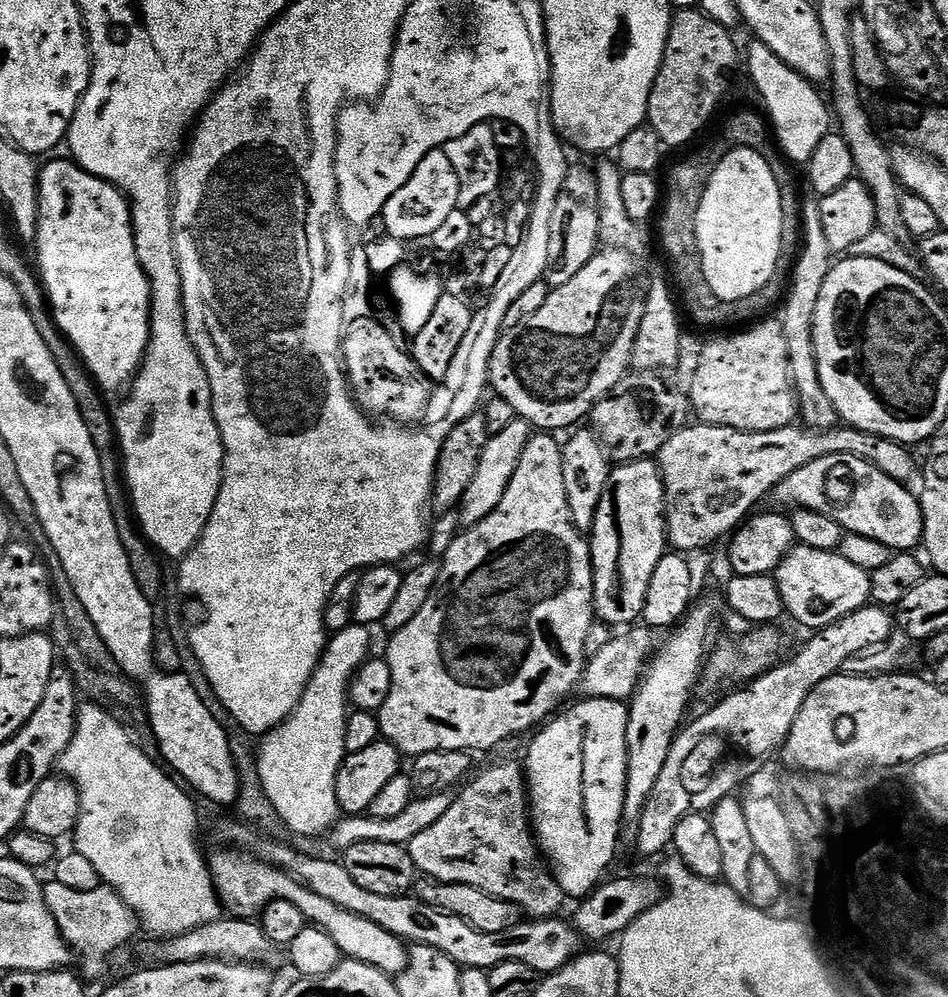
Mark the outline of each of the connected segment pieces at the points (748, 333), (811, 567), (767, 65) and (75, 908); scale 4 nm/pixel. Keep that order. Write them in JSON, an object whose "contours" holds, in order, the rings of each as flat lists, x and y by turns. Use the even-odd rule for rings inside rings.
{"contours":[[[768,319,733,331,733,336,717,335,717,340,701,350,690,387,692,412,699,423,743,432,791,428,797,423,796,390,792,387,786,334,779,319]],[[797,543,788,551,786,558,782,558,774,575,778,582,778,590,782,590,785,613,789,617,792,615,802,627,812,628,811,630,830,628,834,622,838,622,842,618,854,614,859,608,865,607,872,598,871,575,866,570,858,570,858,566,846,562,846,558,842,558,839,551,814,550,810,546]],[[753,39,751,43,748,48,748,76,752,79,757,94,768,107,766,116,774,129,779,151,793,165,807,165,814,150,818,150,818,142,822,142,822,138,829,135,829,105,826,100,824,105,823,98,816,93,817,85,813,81,804,79,790,66,786,66,786,62,782,62,782,58,778,58,778,54,774,54,774,50,766,47,761,40]],[[48,882,44,884,44,897,69,948,84,955,85,977,102,975,108,968,108,956,126,947,138,933,135,914,129,910,123,898,107,886,94,890,70,890,70,886]]]}

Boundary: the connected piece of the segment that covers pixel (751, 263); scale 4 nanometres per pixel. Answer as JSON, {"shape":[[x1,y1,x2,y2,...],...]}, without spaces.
{"shape":[[730,148,723,153,724,157,715,161,712,177,706,186,702,206,698,206,698,250,702,254,702,270,708,273,710,286,716,289,717,296,730,302,738,302,755,294,774,278,782,251,783,234,786,231,784,215,786,209,774,170,752,148]]}

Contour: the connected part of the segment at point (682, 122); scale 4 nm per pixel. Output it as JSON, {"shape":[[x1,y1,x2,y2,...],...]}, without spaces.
{"shape":[[680,10,673,15,670,34,664,51,664,61,652,93,648,99,647,123,662,138,669,149,680,148,688,144,708,123,716,112,716,107,724,100,724,91,728,88,728,80,724,75,736,64,736,44,732,41,733,33,723,28,711,15,701,10]]}

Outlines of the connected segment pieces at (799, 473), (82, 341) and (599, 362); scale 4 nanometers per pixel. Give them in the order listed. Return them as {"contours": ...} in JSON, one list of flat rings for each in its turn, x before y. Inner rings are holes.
{"contours":[[[830,454,794,470,774,489,774,497,780,504,792,504,793,509,809,508,826,518,834,518,845,533,874,538,874,542,882,542,904,554,924,538,920,501,910,489,854,454]],[[71,158,50,161,48,165,40,168,40,217,34,247,36,247,36,256,40,259,41,273,39,272,39,275,42,277,46,299,57,328,64,333,68,343,76,349,77,356,88,367,88,373,105,393,111,394,119,388,127,389,135,380,136,373,140,371,140,365,143,364,144,356,148,352,148,340,152,337,152,287,146,278,144,268,138,262,138,250,132,229,132,209,128,197,119,188,109,184,107,180,98,178,81,168]],[[605,247,603,250,597,251,597,254,594,258,590,258,590,262,586,262,586,266,582,266,582,270,578,270,578,274,574,278,570,278,570,282,566,282,566,286,558,286,557,288,551,289,549,291,548,297,546,298,545,304,542,305,541,308,533,314,532,317,526,318,526,322,522,322,519,326,514,326,513,328,504,328,500,333,500,339,497,344,494,346,493,356,490,358,489,362,489,372,488,372,488,383,490,385,491,391,502,397,506,402,510,402,510,406,514,406,514,410,516,411,517,417,521,420,527,420,529,424,532,425,533,429,536,430,556,430,552,428,568,428,571,429,573,426,571,424,576,424,580,419,587,417,589,413,591,413,592,408,597,402,599,402,602,397,608,395,611,392,613,386,617,384,618,381,624,379,625,376,629,375,630,365,632,364,632,351,634,350,634,344,636,339,638,338,638,330,642,326,642,318,644,317,644,307,646,306,646,302,648,301,646,295,646,280,644,284,644,280,640,277,640,264,638,261,632,257,633,253,631,251,625,250,623,248,610,248]]]}

